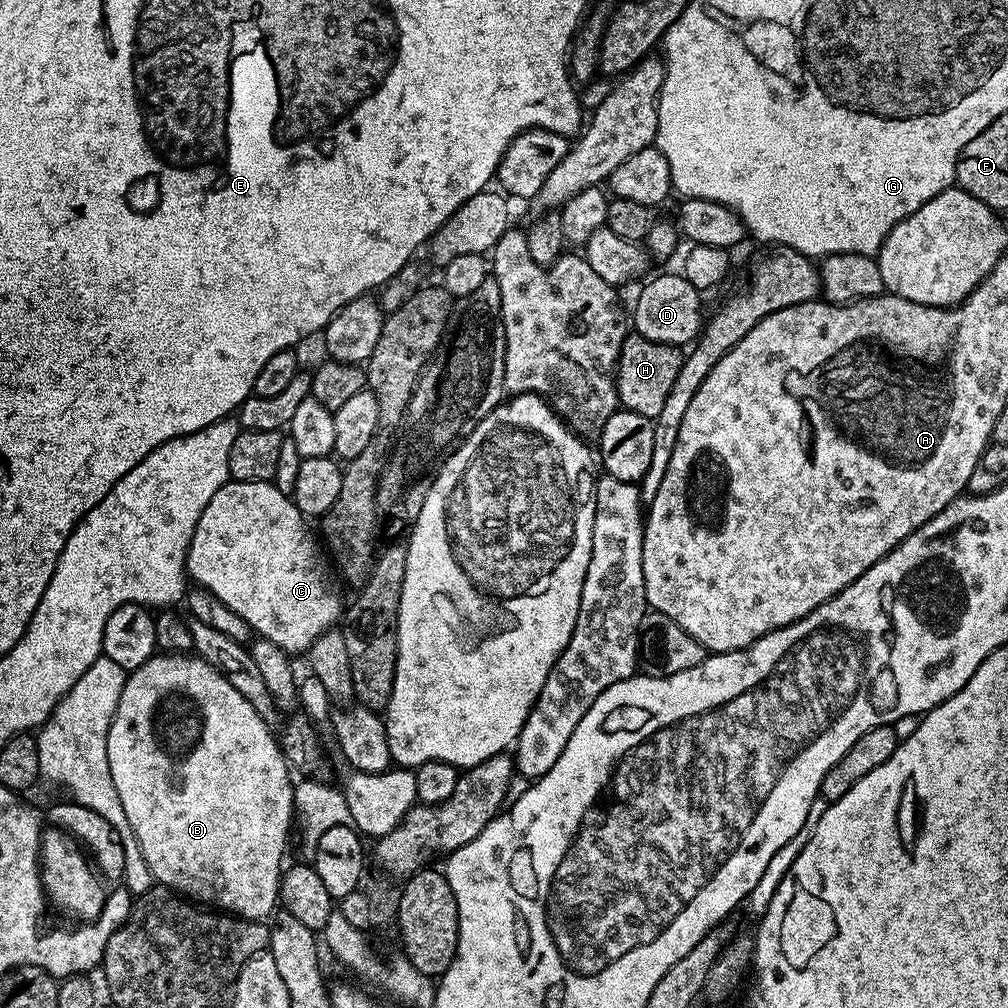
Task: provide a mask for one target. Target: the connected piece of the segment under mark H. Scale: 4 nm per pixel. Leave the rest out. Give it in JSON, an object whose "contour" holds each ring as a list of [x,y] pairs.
{"contour":[[[635,334],[625,335],[614,373],[619,407],[642,414],[647,420],[655,420],[658,414],[662,414],[662,405],[670,395],[674,378],[678,378],[678,370],[682,370],[684,357],[685,353],[675,344],[659,344]]]}

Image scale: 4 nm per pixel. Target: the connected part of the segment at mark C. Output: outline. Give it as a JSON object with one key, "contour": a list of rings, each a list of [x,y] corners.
{"contour":[[[229,479],[218,494],[210,498],[206,510],[202,510],[202,518],[198,518],[194,538],[190,538],[188,547],[187,579],[214,594],[218,602],[230,606],[230,610],[246,621],[259,639],[274,642],[274,646],[289,654],[307,653],[308,647],[342,616],[342,604],[340,608],[335,590],[328,585],[328,572],[320,557],[321,545],[314,532],[312,537],[308,524],[291,495],[283,493],[272,482]]]}

